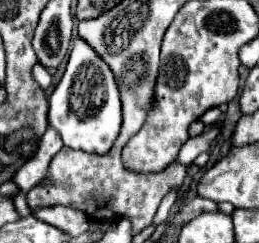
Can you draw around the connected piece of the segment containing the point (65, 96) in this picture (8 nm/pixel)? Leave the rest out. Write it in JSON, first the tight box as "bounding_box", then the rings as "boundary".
{"bounding_box":[47,38,121,156],"boundary":[[[81,38],[75,40],[63,78],[49,96],[47,120],[49,126],[61,136],[63,146],[99,156],[111,150],[119,134],[121,100],[119,100],[117,82],[113,78],[113,72],[105,68],[105,62],[101,62],[101,58],[93,54],[93,48],[85,46]]]}

